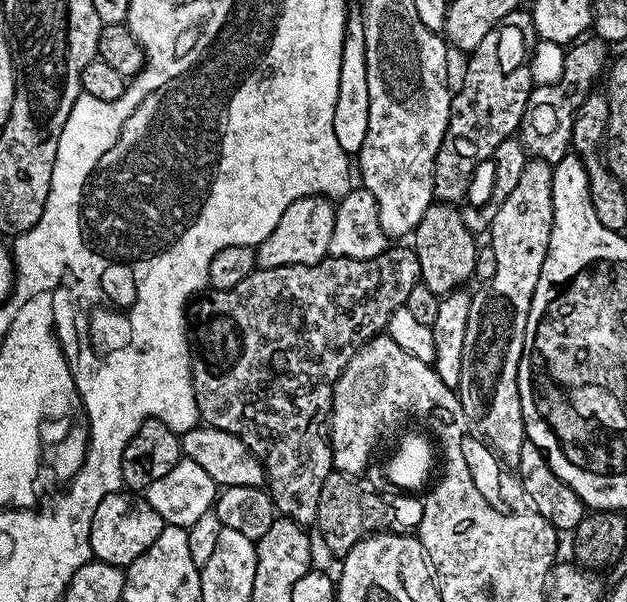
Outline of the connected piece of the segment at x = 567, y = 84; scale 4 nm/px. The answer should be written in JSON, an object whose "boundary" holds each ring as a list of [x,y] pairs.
{"boundary":[[[580,39],[566,49],[563,76],[557,82],[536,84],[532,87],[517,133],[517,139],[528,157],[543,160],[553,166],[571,152],[571,135],[577,110],[581,102],[585,102],[587,93],[596,91],[598,84],[595,83],[598,82],[599,75],[601,80],[609,64],[608,41],[587,39]]]}

